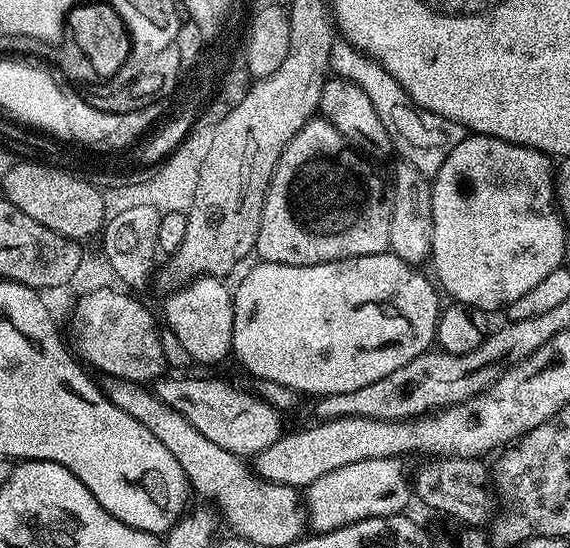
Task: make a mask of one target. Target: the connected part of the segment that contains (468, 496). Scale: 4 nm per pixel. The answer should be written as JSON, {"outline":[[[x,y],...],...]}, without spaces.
{"outline":[[[450,457],[444,458],[437,468],[427,467],[420,471],[418,477],[414,478],[413,481],[413,491],[416,498],[419,498],[429,507],[445,513],[451,517],[455,517],[457,520],[461,521],[467,527],[483,527],[486,526],[492,520],[492,513],[495,509],[495,497],[496,494],[489,493],[487,483],[490,484],[491,475],[487,466],[483,465],[483,461],[480,458],[472,457]]]}

